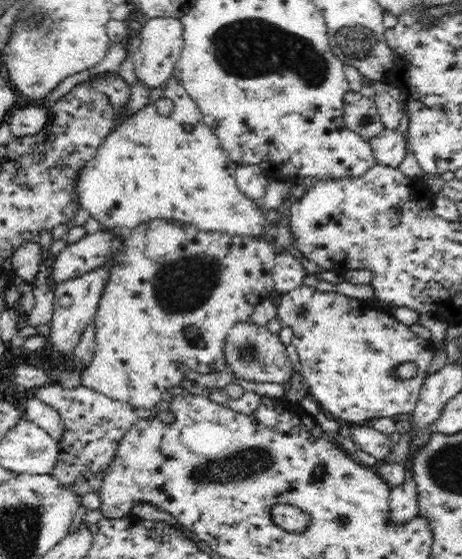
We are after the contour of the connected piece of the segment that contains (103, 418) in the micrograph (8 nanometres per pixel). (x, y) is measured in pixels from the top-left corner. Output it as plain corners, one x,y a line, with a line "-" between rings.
50,385
38,389
39,391
33,395
42,403
54,407
63,418
62,424
65,427
63,441
58,445
60,448
58,463
53,468
52,476
78,497
83,497
87,492
97,492
120,442
138,421
136,408
83,385
72,388

